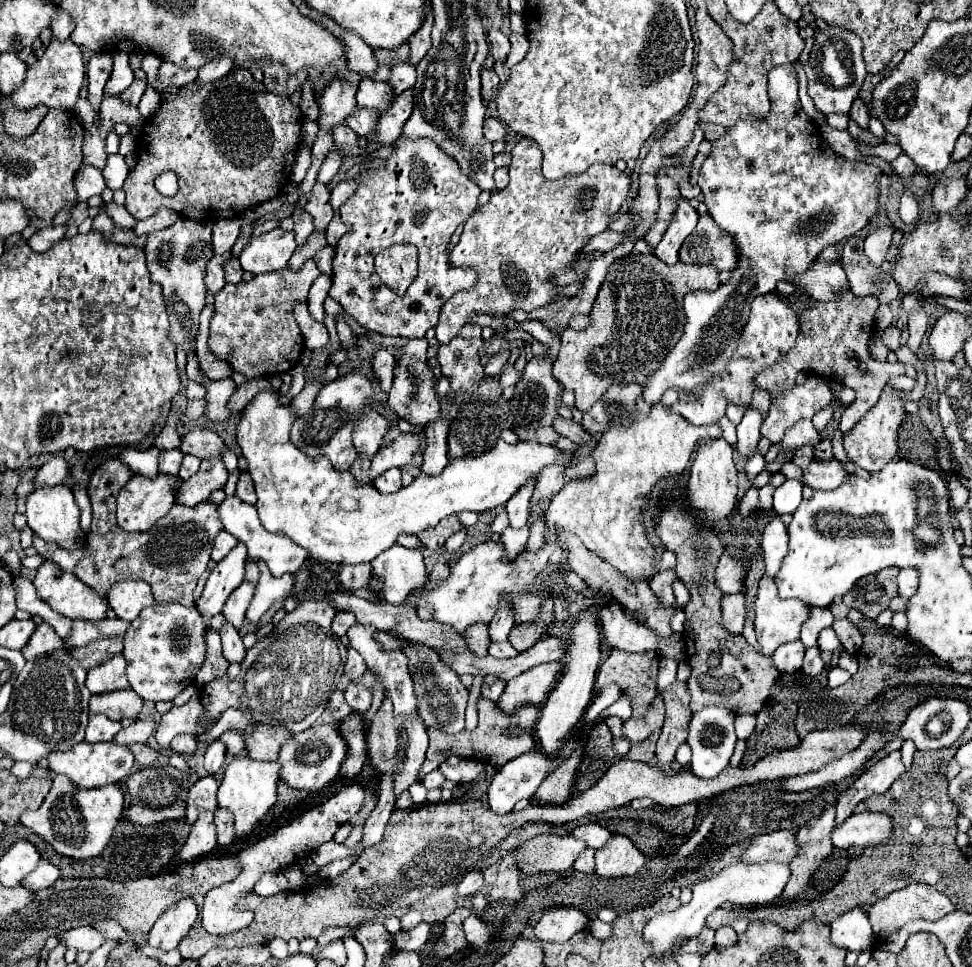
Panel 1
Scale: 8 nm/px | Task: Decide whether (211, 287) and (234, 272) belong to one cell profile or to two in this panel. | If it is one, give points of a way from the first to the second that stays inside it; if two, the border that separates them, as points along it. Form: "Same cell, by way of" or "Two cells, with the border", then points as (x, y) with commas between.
Two cells, with the border (227, 282), (225, 280), (224, 265), (232, 255)

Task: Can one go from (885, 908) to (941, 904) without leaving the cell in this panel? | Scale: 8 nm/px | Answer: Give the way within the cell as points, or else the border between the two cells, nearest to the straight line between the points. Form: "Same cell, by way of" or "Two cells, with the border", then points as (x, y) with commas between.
Same cell, by way of (921, 903)

